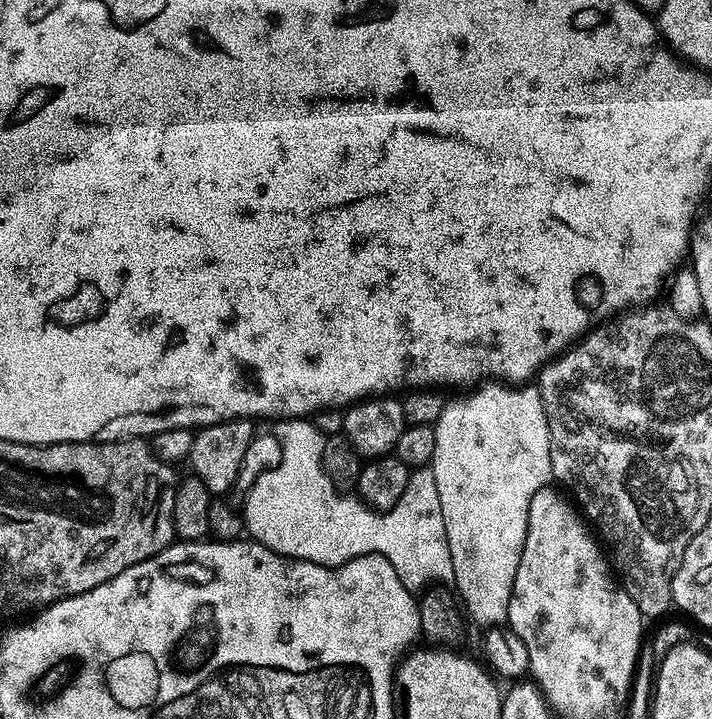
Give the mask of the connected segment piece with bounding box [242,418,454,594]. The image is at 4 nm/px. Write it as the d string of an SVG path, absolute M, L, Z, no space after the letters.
M280 418L275 421L274 431L276 440L280 443L280 458L267 468L258 478L258 482L254 482L254 486L244 499L244 508L242 507L243 527L246 529L247 535L255 540L258 544L264 544L270 550L274 550L283 556L292 556L295 560L309 560L315 564L321 564L327 568L339 568L341 564L350 562L359 556L378 555L386 558L390 562L390 566L394 566L394 574L398 574L398 578L402 578L402 586L406 586L414 594L419 593L426 588L431 582L439 582L441 585L448 586L454 581L454 562L450 558L450 546L446 538L446 522L442 522L442 502L438 502L438 486L434 482L434 474L431 467L417 468L409 475L406 482L406 494L402 494L402 498L395 504L393 508L387 510L377 510L369 508L363 500L352 496L340 496L341 489L328 477L328 471L324 468L324 442L325 435L319 432L315 423L308 418Z

